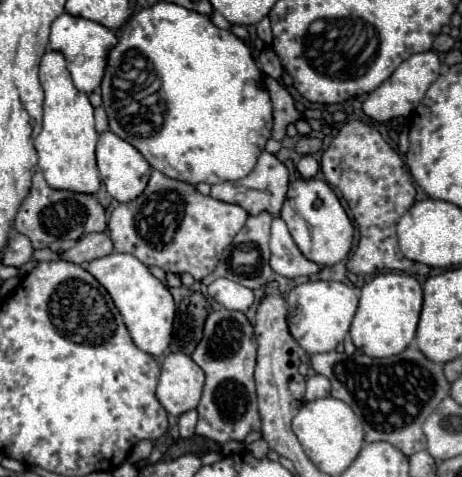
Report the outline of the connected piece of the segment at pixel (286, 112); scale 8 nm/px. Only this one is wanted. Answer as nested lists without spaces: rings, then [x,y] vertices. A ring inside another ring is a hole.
[[[266,77],[266,89],[272,97],[272,105],[274,105],[274,129],[272,129],[272,139],[276,141],[282,141],[284,135],[286,135],[286,125],[288,123],[296,123],[302,119],[302,113],[294,107],[294,99],[292,95],[288,93],[288,89],[272,79],[272,77]]]

